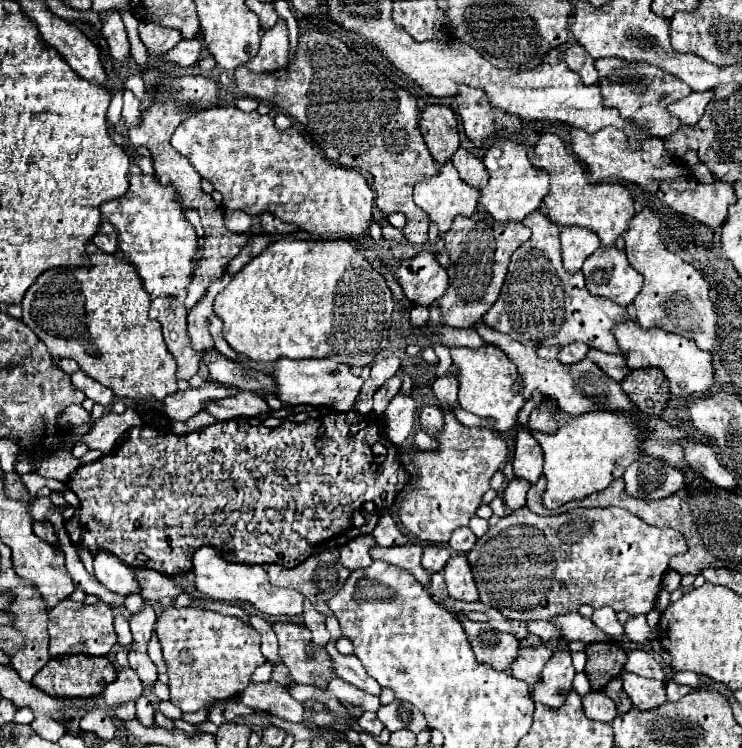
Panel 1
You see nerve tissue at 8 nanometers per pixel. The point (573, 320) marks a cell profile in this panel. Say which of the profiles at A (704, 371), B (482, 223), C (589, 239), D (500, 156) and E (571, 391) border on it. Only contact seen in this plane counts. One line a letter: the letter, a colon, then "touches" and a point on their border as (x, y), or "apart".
A: touches (614, 335)
B: touches (507, 267)
C: touches (561, 254)
D: touches (530, 213)
E: touches (507, 334)

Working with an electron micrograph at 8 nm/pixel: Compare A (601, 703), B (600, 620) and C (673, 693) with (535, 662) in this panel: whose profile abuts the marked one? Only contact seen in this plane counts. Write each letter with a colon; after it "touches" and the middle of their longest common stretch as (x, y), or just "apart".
A: apart
B: apart
C: apart

